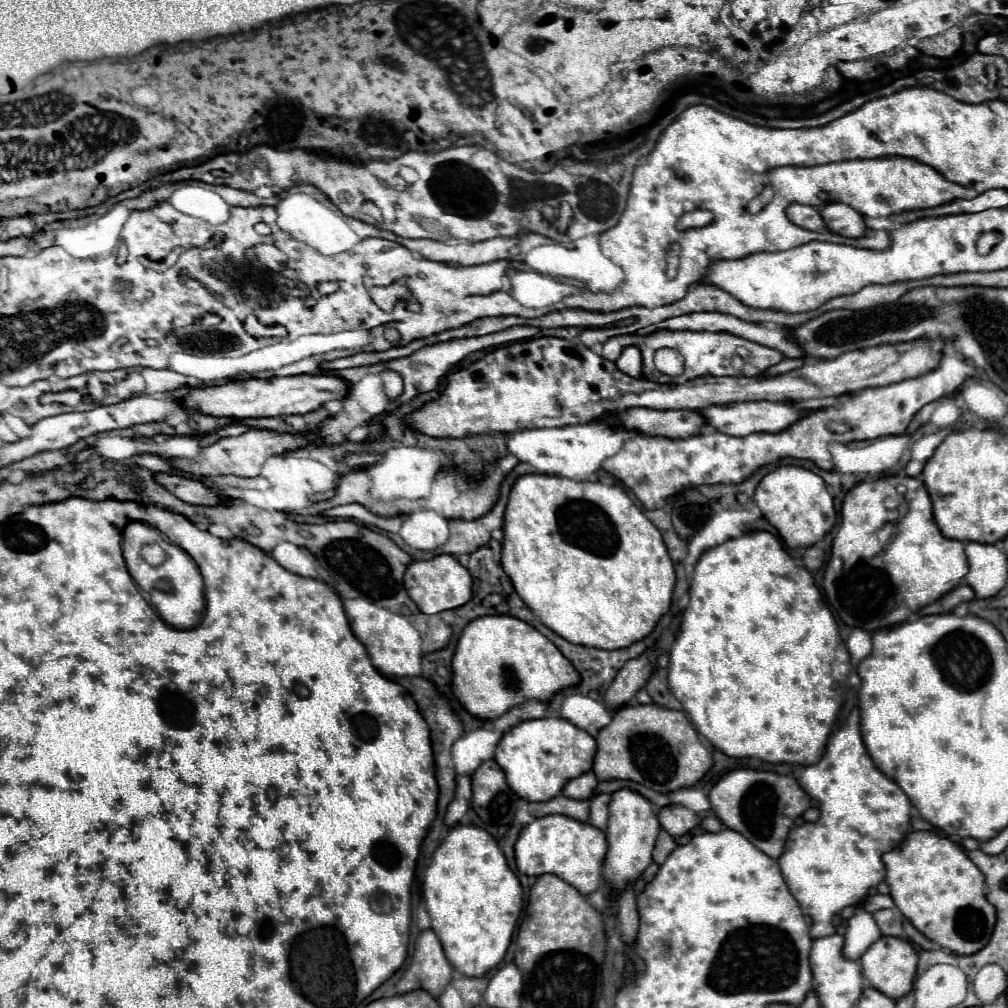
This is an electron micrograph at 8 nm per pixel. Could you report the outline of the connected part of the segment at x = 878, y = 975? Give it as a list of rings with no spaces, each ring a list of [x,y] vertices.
[[[881,936],[877,942],[873,942],[865,950],[865,954],[859,960],[861,960],[863,976],[869,980],[869,984],[873,988],[883,992],[885,996],[899,998],[899,996],[905,996],[911,990],[913,976],[915,976],[915,970],[917,970],[917,952],[915,952],[915,948],[909,940],[895,938],[895,936]]]

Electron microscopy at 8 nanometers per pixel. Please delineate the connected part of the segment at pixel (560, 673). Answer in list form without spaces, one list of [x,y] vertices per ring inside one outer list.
[[[481,616],[469,622],[453,656],[453,694],[481,720],[495,720],[525,700],[547,702],[561,688],[579,682],[573,664],[527,622],[513,616]]]

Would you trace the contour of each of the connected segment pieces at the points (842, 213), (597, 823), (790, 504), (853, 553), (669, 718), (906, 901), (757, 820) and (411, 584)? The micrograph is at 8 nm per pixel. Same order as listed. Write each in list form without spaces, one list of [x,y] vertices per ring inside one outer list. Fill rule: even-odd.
[[[827,202],[819,212],[821,212],[825,226],[831,232],[837,232],[849,238],[859,238],[867,232],[863,216],[843,202]]]
[[[597,794],[591,800],[591,820],[589,820],[589,824],[593,824],[599,830],[607,828],[607,816],[609,816],[607,806],[609,806],[609,800],[611,800],[609,794]]]
[[[783,464],[769,472],[755,490],[755,504],[761,508],[763,516],[777,528],[779,536],[789,548],[813,546],[821,540],[835,524],[837,514],[833,508],[833,498],[827,490],[823,478],[801,466]]]
[[[883,476],[873,482],[859,482],[845,494],[841,524],[833,538],[831,560],[823,576],[823,590],[829,606],[847,626],[871,628],[871,632],[875,632],[881,626],[899,624],[907,614],[939,600],[965,578],[967,570],[963,542],[941,534],[925,484],[911,476]]]
[[[657,704],[619,708],[611,724],[599,732],[597,746],[593,764],[597,780],[631,780],[663,794],[693,786],[713,764],[709,748],[699,740],[687,714]]]
[[[911,832],[897,848],[883,854],[883,862],[895,906],[921,934],[955,954],[975,954],[989,942],[995,908],[985,898],[981,870],[959,844],[935,832]]]
[[[731,770],[727,772],[709,792],[709,800],[713,804],[713,812],[727,826],[751,840],[761,852],[771,858],[779,858],[783,852],[783,844],[787,832],[791,830],[797,816],[801,816],[809,806],[811,798],[803,788],[799,788],[797,780],[791,776],[765,772],[765,770]]]
[[[439,554],[431,560],[415,560],[409,564],[409,570],[405,572],[405,590],[411,596],[411,600],[419,606],[419,610],[425,614],[437,614],[467,604],[471,600],[471,586],[471,574],[451,554]]]

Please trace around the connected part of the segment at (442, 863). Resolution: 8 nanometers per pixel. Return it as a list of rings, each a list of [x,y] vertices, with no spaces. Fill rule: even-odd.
[[[455,824],[431,856],[423,880],[423,898],[445,956],[465,976],[483,976],[495,968],[511,942],[513,924],[523,908],[519,878],[507,866],[497,840],[483,828]]]

